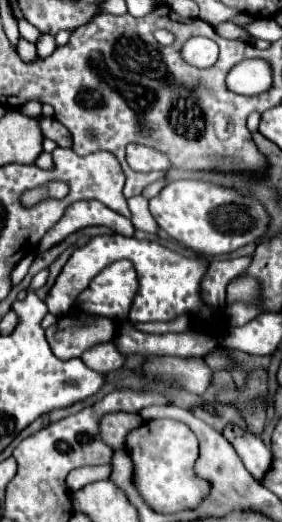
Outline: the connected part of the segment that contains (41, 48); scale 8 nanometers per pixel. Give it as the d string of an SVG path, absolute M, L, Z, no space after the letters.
M39 35L39 39L37 39L37 55L39 57L47 57L47 55L51 55L53 51L55 51L55 37L53 35Z

